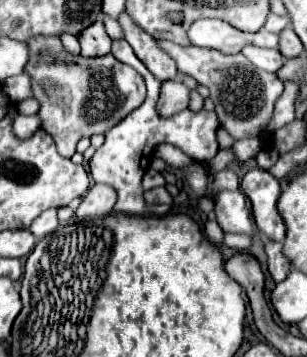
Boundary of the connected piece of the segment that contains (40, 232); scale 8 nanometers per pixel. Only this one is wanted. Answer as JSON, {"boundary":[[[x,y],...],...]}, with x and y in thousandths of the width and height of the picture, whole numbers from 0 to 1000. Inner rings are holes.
{"boundary":[[[166,583],[166,588],[147,588],[147,594],[134,594],[114,616],[107,616],[107,627],[94,633],[94,650],[121,667],[121,672],[134,672],[134,667],[147,667],[153,655],[166,655],[166,650],[179,650],[192,639],[192,616],[186,616],[186,583]]]}

